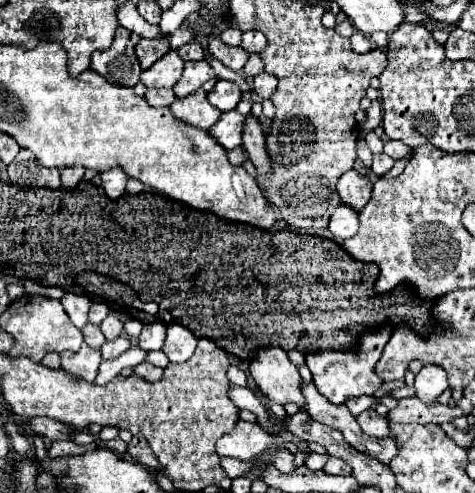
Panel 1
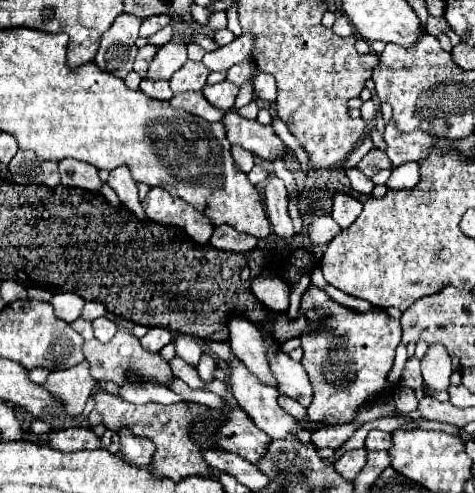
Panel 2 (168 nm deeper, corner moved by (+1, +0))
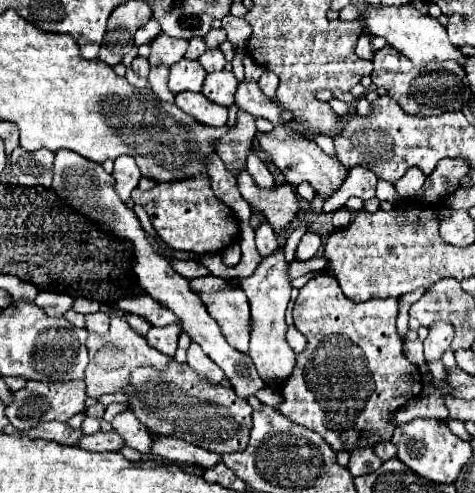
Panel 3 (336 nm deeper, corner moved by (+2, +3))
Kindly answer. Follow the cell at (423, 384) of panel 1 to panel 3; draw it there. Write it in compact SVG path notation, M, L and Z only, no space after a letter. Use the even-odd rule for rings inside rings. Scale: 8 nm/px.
M434 322L428 330L430 330L430 334L424 340L424 356L428 362L440 360L444 350L450 346L450 342L454 338L454 330L452 330L452 326L448 326L448 322Z

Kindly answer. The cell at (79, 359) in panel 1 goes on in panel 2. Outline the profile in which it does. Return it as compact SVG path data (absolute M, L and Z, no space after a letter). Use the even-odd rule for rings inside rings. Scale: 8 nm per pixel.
M81 361L75 367L51 371L43 383L59 401L67 405L69 415L81 415L89 395L97 387L97 381L91 379L89 363Z

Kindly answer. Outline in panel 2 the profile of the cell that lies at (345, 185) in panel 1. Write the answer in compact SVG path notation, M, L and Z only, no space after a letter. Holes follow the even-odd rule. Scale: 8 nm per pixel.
M337 193L333 197L333 209L331 209L331 217L343 227L347 229L359 215L361 215L363 203L357 197L351 197L347 193Z

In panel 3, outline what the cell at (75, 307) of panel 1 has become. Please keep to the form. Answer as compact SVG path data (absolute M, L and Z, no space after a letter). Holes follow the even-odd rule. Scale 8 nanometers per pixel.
M42 290L36 296L34 302L36 302L36 306L44 308L48 316L62 316L66 310L72 308L74 298L68 296L68 294L58 294L58 292L46 292L46 290Z

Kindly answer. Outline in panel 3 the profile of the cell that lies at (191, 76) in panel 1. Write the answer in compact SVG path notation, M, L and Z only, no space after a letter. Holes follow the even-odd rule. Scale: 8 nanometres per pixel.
M182 58L180 62L176 62L174 66L170 66L170 78L168 78L168 88L174 94L180 92L200 92L202 90L202 82L206 78L206 72L202 66L198 66L196 60L188 60Z

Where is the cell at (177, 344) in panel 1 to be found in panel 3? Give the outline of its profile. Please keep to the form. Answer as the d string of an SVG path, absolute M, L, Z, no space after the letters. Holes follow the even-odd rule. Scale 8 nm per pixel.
M190 344L190 348L188 348L188 364L198 372L198 374L202 374L202 376L206 376L206 378L210 378L210 382L214 382L214 384L220 384L224 378L226 378L226 374L204 354L204 350L198 346L198 344Z

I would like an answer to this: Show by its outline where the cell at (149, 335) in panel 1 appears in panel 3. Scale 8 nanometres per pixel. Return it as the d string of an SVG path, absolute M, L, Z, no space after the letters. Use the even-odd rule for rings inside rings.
M170 324L170 326L164 326L164 328L150 328L148 334L146 334L146 340L158 352L174 356L176 348L178 348L180 334L182 334L180 326L178 324Z

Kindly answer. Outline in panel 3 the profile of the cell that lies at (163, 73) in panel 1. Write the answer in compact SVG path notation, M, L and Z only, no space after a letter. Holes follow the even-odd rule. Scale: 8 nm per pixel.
M160 32L158 38L152 40L150 48L152 48L152 52L150 52L150 56L148 56L150 66L158 66L158 64L172 66L172 64L176 64L178 60L184 58L186 48L188 48L188 40L172 38L172 36Z

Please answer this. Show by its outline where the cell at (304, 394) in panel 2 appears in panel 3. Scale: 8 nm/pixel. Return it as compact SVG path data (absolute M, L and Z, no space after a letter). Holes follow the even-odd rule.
M282 248L278 252L274 252L272 256L266 256L260 266L256 268L256 272L240 282L242 290L248 296L250 302L250 310L252 310L252 322L254 322L254 330L250 336L250 358L260 374L260 378L274 386L274 390L280 388L280 384L288 378L288 374L292 374L294 370L294 362L296 362L296 354L292 352L292 348L286 342L286 308L290 302L290 280L288 280L288 264L284 260Z

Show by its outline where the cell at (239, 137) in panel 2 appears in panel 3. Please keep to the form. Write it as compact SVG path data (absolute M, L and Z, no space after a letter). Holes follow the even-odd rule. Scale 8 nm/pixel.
M282 126L274 128L270 134L260 134L258 136L258 144L260 144L260 148L264 152L270 154L272 162L284 172L288 184L298 186L302 182L308 182L314 188L314 192L324 196L324 198L330 198L342 186L342 182L348 176L348 170L338 160L334 160L328 154L324 154L314 140L298 136L298 134L290 134Z

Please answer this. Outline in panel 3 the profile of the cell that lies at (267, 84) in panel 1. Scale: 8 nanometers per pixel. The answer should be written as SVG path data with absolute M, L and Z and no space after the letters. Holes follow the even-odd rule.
M264 70L262 76L260 76L260 80L258 80L258 86L260 86L260 90L262 90L268 98L272 98L272 100L276 98L276 88L278 88L278 78L276 78L276 74Z

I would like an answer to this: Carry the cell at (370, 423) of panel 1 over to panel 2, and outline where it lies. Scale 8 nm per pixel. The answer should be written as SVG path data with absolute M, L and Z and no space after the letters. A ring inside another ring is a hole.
M371 429L369 435L367 435L367 441L365 441L365 447L367 449L375 449L375 451L381 451L381 449L391 449L393 441L391 441L391 433L385 433L385 431L379 431L379 429Z

